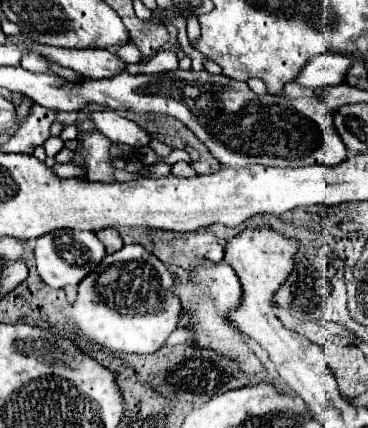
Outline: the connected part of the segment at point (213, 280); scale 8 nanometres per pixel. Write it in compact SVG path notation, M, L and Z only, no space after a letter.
M202 263L200 267L196 267L194 271L190 271L190 279L178 281L174 293L180 297L182 307L186 311L192 313L192 327L196 329L194 341L202 347L210 347L214 351L224 353L226 357L232 357L240 363L240 369L246 375L256 375L262 369L266 369L264 359L256 357L254 349L244 341L242 333L236 331L236 327L232 323L226 321L226 313L232 311L234 307L238 307L240 297L242 297L242 289L240 289L240 281L236 277L236 273L232 271L230 265L214 265L214 263Z

